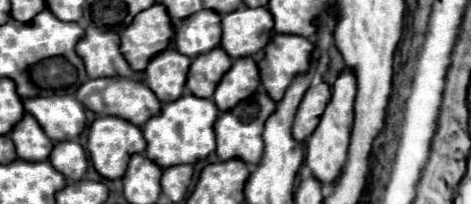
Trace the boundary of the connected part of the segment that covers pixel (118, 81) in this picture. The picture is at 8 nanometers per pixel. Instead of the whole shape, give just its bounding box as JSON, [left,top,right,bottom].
[75,78,161,126]

